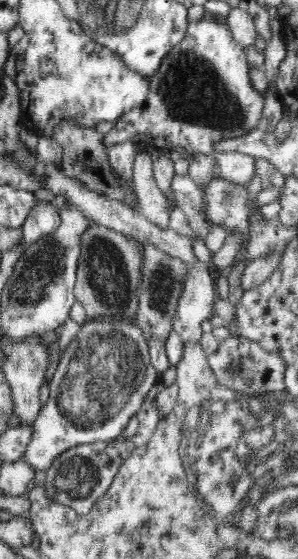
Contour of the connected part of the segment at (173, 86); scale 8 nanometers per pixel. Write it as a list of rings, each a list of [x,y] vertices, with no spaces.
[[[220,19],[198,22],[188,21],[186,35],[179,41],[162,60],[157,72],[149,78],[149,94],[147,101],[129,112],[125,112],[115,120],[115,126],[105,134],[105,147],[120,142],[146,144],[151,148],[169,152],[175,146],[185,148],[189,157],[197,153],[211,154],[215,144],[227,138],[239,138],[253,130],[259,124],[265,100],[251,85],[251,66],[247,63],[246,49],[235,42],[231,29]]]

